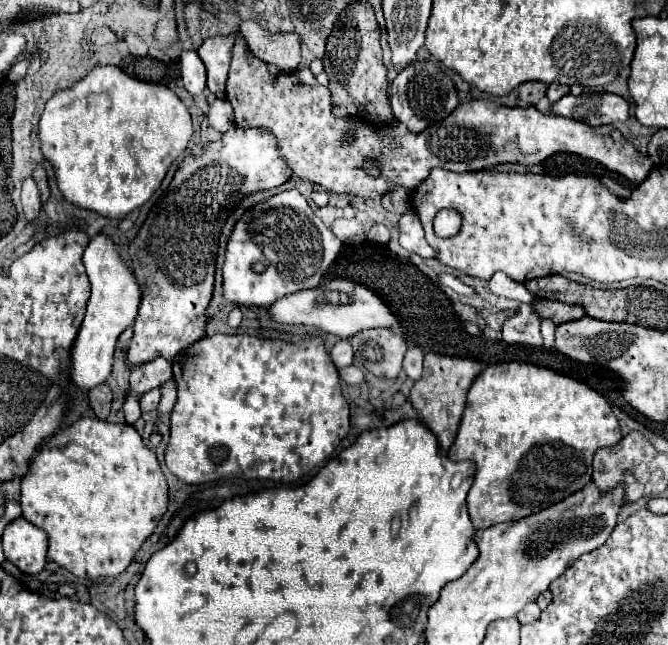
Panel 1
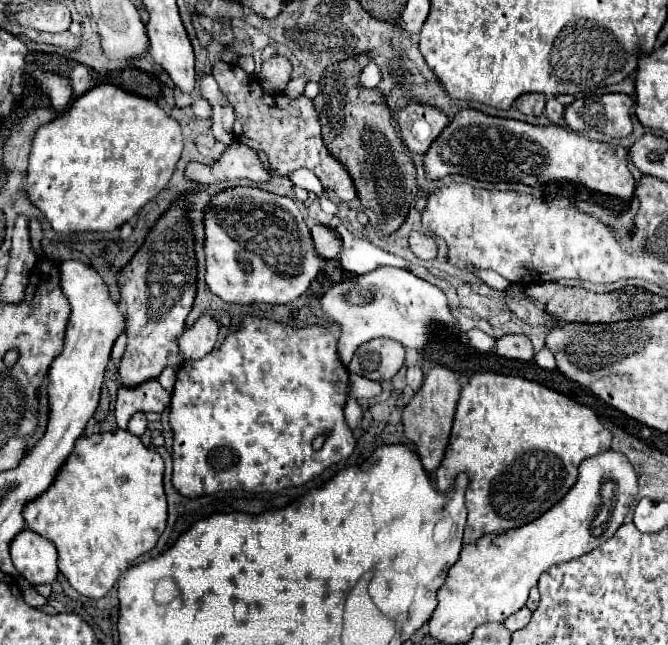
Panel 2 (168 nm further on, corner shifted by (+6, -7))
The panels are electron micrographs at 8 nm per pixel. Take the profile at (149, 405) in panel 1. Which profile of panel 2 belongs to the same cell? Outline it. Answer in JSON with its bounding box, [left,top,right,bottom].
[129,412,147,436]

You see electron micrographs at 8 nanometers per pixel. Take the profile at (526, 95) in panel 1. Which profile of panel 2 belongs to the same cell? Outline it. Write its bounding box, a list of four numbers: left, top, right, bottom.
[515,94,547,116]

